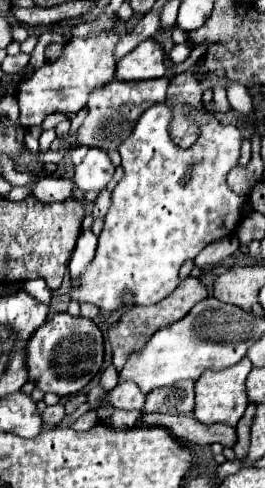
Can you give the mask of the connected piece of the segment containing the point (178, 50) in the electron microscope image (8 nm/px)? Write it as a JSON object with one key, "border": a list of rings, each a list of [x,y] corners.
{"border":[[[177,44],[177,46],[173,46],[173,50],[169,52],[169,58],[171,58],[175,64],[181,64],[181,62],[185,62],[185,60],[191,56],[191,50],[193,50],[191,44]]]}

